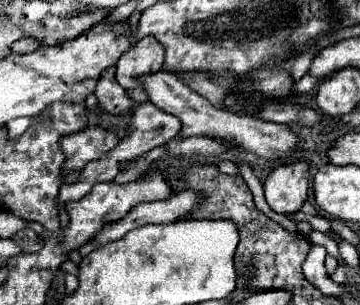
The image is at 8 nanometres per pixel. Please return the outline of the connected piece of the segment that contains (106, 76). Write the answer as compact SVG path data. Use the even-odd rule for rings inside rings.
M108 67L102 71L94 95L98 97L98 103L104 111L120 115L120 113L128 113L132 109L132 101L128 99L124 87L116 81L114 73L116 73L116 67Z

